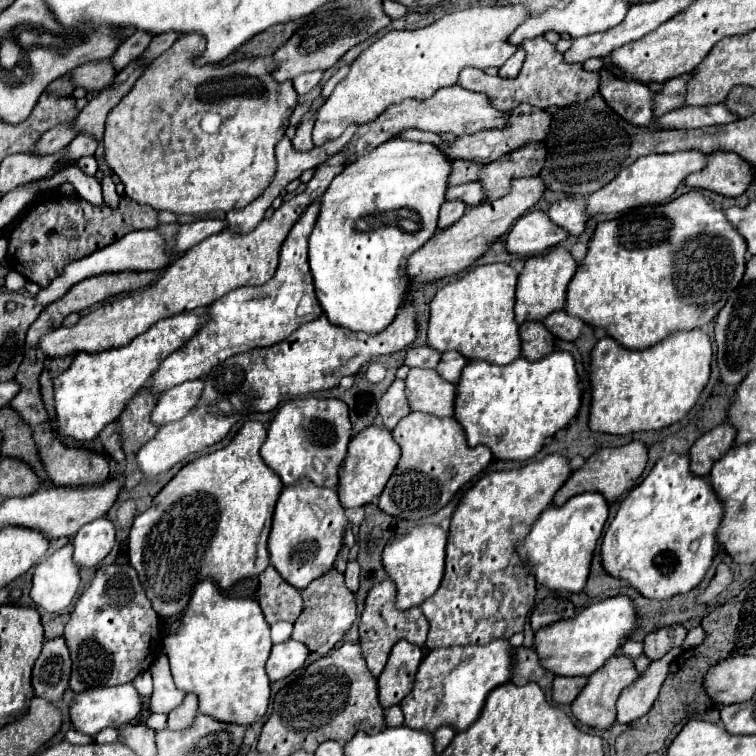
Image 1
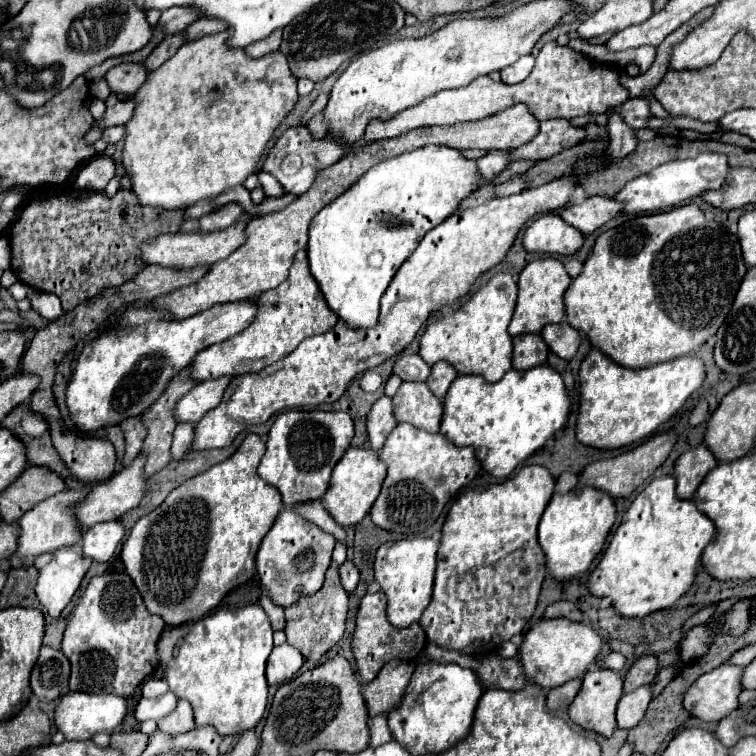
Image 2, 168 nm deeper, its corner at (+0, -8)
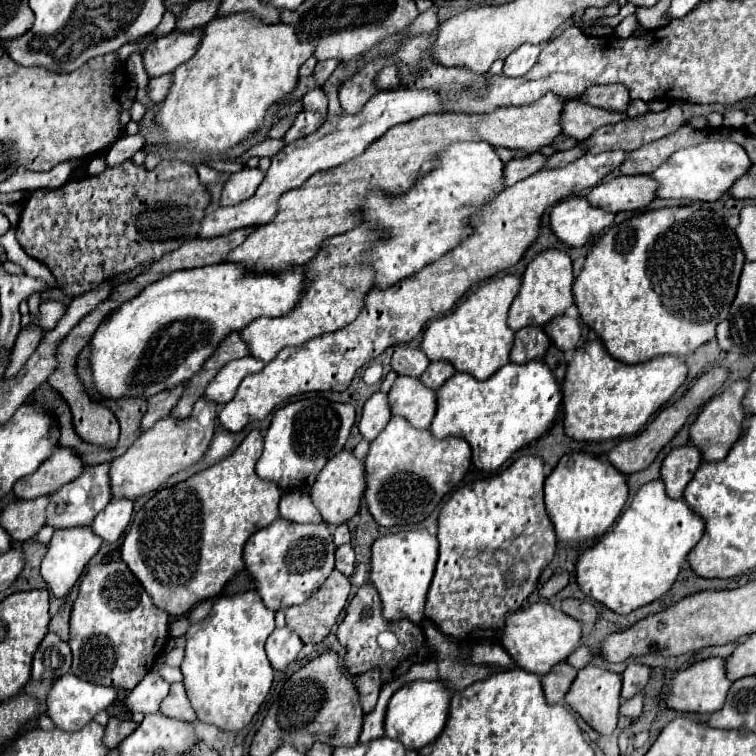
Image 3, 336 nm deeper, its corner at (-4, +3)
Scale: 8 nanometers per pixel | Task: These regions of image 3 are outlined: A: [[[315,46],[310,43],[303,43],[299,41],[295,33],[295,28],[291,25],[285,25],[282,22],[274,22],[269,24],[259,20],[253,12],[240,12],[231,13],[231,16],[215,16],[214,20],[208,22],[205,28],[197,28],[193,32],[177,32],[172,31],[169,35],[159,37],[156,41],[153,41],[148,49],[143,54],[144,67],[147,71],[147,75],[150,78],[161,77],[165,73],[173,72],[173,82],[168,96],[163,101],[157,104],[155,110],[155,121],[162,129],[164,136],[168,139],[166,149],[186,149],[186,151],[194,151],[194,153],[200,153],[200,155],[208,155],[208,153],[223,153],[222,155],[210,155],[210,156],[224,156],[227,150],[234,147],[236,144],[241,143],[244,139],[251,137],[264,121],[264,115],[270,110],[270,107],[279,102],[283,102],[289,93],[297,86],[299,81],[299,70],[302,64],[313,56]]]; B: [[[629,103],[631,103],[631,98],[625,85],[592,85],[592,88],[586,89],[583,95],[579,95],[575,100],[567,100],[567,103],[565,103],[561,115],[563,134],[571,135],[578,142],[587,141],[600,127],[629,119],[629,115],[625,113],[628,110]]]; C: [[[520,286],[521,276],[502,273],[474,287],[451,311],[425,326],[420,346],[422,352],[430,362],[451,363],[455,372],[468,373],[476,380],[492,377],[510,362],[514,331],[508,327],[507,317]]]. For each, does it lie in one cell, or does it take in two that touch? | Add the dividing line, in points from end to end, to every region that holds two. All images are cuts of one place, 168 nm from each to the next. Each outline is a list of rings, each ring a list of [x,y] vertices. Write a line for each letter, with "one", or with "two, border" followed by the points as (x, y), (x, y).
A: two, border (204, 29), (195, 53), (172, 71)
B: two, border (575, 99), (594, 104), (606, 110), (624, 112)
C: one

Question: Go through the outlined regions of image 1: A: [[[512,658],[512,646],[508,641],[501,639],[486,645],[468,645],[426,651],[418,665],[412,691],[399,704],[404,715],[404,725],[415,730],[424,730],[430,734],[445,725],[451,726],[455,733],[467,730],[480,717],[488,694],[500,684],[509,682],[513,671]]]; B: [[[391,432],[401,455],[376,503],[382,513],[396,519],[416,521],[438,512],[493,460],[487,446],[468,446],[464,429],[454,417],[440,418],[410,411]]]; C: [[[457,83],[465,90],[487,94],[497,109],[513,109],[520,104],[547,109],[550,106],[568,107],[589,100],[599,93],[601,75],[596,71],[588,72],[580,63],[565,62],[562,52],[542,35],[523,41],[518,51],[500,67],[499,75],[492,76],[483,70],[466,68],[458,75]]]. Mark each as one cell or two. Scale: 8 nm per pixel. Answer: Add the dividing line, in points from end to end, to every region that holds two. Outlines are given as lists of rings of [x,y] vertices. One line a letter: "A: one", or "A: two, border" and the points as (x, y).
A: one
B: one
C: two, border (520, 47), (525, 51), (525, 57), (517, 74), (513, 77), (501, 77), (498, 75)

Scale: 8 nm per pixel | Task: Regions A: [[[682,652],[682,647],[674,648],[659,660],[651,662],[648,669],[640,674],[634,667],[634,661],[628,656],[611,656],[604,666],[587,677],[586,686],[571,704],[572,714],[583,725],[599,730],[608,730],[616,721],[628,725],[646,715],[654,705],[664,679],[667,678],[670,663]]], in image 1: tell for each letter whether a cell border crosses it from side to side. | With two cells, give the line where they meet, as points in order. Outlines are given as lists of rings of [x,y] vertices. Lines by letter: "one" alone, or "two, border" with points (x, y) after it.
A: two, border (639, 674), (623, 689), (615, 701), (617, 720)

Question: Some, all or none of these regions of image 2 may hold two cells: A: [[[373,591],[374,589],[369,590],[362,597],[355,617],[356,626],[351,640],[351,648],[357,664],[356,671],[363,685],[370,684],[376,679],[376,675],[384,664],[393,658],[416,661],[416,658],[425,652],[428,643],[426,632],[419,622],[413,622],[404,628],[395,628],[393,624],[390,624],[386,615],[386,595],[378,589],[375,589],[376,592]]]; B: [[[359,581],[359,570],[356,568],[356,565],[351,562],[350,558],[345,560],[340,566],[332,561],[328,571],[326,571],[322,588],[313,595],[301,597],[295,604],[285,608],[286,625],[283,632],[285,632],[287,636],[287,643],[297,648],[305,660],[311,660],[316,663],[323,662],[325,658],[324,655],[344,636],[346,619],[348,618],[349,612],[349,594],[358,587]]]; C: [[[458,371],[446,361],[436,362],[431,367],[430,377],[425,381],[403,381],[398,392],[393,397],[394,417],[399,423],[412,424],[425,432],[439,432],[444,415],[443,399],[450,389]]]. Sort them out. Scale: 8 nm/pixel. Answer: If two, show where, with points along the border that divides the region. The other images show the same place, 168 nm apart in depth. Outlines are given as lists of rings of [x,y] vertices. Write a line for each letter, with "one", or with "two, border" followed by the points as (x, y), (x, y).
A: one
B: two, border (339, 566), (337, 568), (339, 580), (343, 589), (348, 594)
C: two, border (425, 380), (427, 387), (442, 399)

